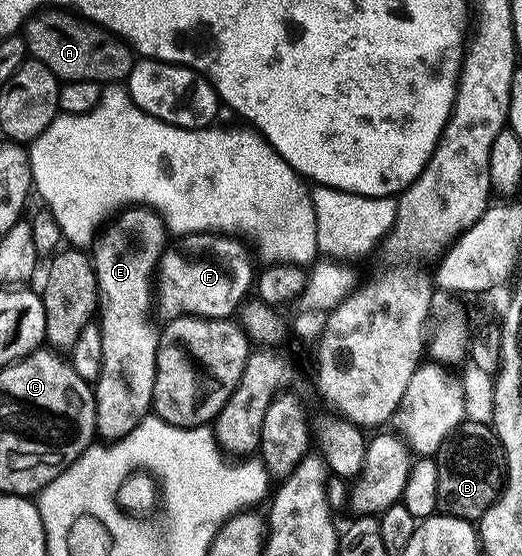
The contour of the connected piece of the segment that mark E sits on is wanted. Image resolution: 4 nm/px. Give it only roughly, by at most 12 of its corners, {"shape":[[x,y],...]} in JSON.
{"shape":[[126,208],[94,246],[108,444],[152,410],[148,319],[166,249],[159,214]]}

